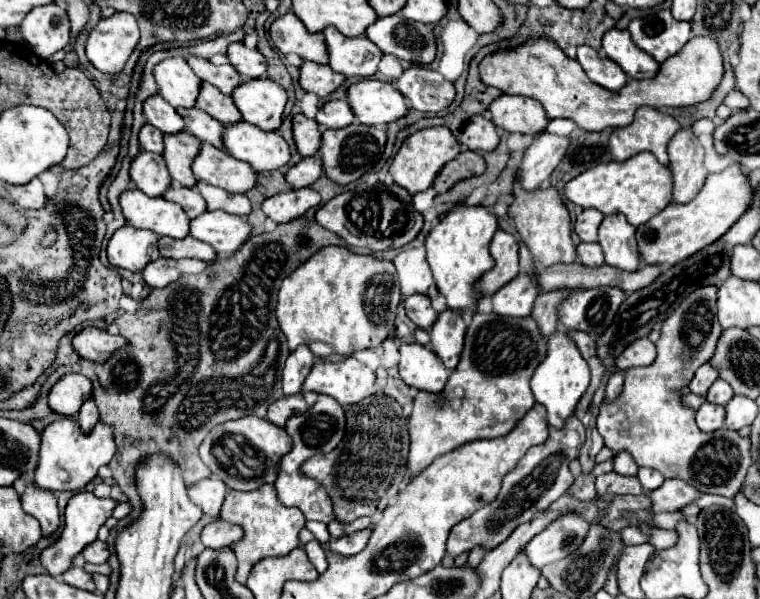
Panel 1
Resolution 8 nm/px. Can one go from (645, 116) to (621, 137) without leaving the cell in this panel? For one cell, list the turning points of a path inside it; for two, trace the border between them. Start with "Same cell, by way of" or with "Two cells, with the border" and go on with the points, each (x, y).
Same cell, by way of (636, 126)

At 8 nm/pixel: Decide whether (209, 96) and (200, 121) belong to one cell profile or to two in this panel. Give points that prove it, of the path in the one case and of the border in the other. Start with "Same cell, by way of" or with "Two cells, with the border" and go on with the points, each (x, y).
Two cells, with the border (195, 107), (199, 108), (200, 110), (204, 110), (204, 112), (207, 112), (210, 116), (212, 116), (212, 118), (219, 120), (223, 124)

